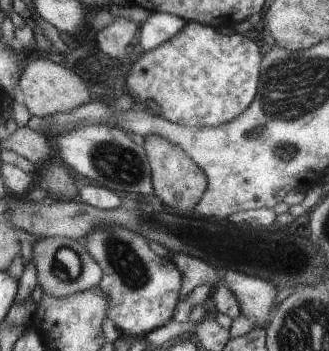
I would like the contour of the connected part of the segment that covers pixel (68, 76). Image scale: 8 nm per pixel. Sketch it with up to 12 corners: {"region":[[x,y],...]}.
{"region":[[47,58],[27,62],[20,102],[32,116],[91,101],[81,76]]}

